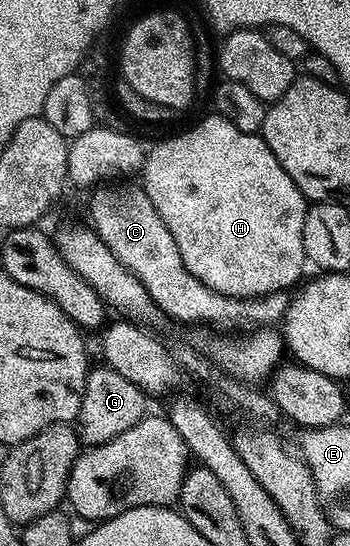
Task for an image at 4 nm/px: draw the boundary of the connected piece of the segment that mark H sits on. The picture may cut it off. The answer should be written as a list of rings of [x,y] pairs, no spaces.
[[[219,115],[211,116],[202,118],[193,129],[188,129],[185,133],[178,134],[177,137],[168,137],[165,141],[158,142],[152,150],[151,148],[147,150],[142,170],[144,191],[154,203],[154,208],[162,217],[162,222],[173,235],[186,270],[190,271],[190,274],[206,287],[220,292],[224,296],[244,298],[262,297],[272,292],[291,290],[305,276],[303,273],[306,258],[302,247],[302,223],[306,219],[309,202],[302,195],[302,191],[298,191],[294,179],[290,179],[290,175],[286,175],[286,171],[282,171],[282,163],[278,163],[278,159],[274,159],[274,151],[270,151],[270,147],[266,147],[264,139],[259,133],[238,131],[238,127],[234,127],[234,123],[230,123],[226,118]]]

